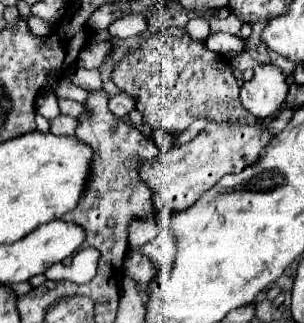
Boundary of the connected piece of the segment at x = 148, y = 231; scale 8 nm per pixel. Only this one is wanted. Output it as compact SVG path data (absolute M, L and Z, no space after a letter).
M136 219L136 221L130 221L128 233L128 246L130 249L136 249L152 241L160 233L160 229L152 219Z

